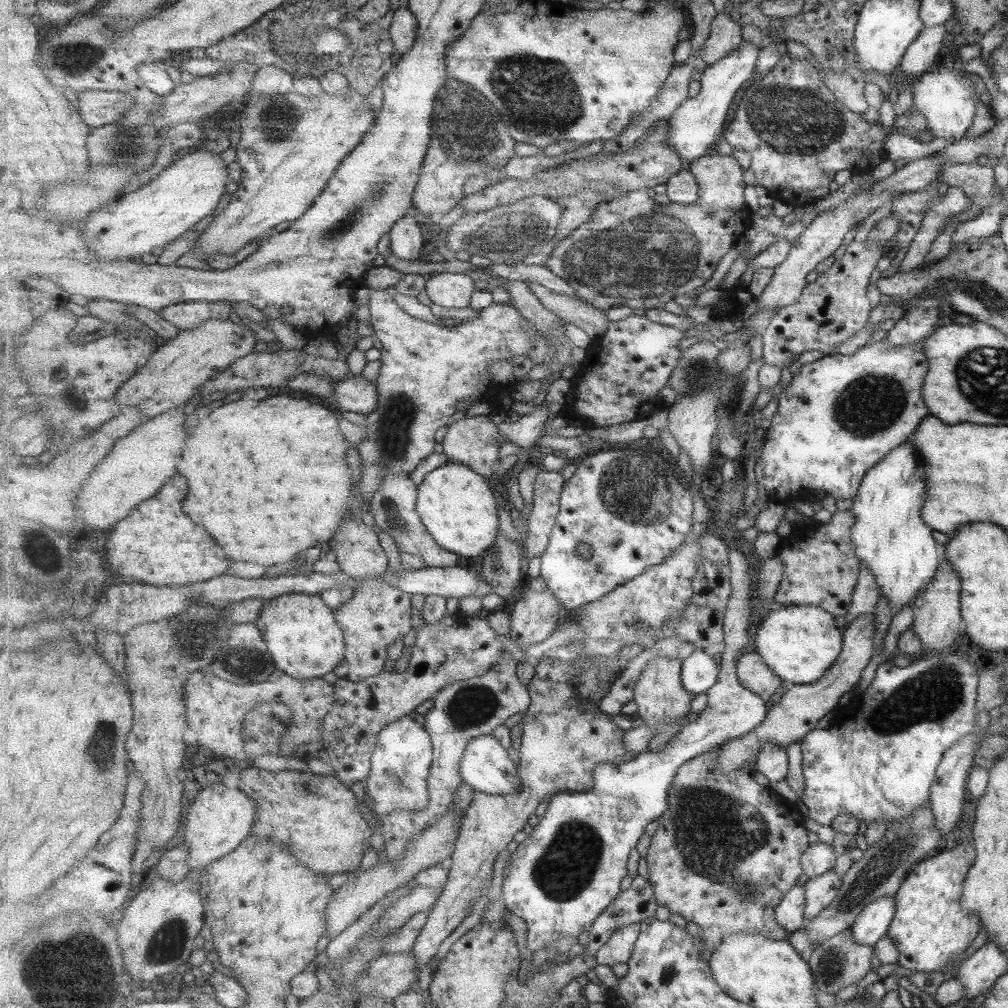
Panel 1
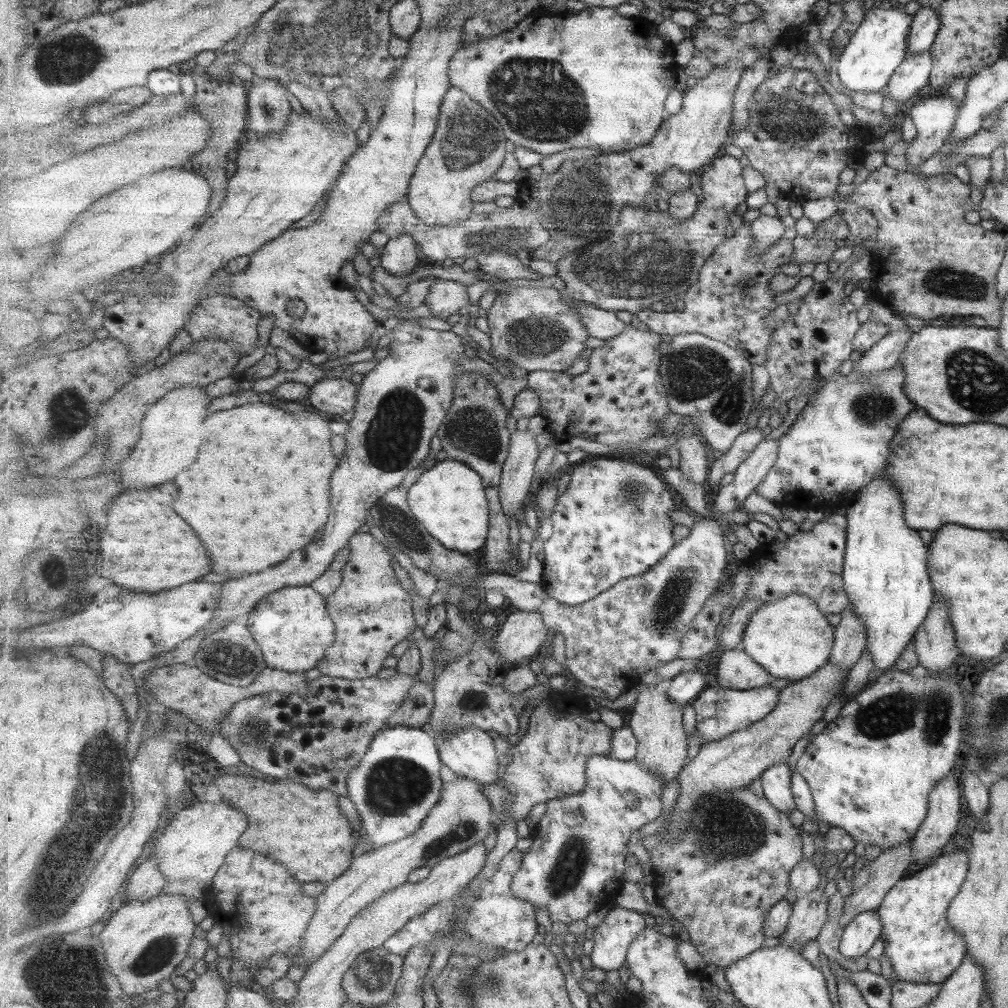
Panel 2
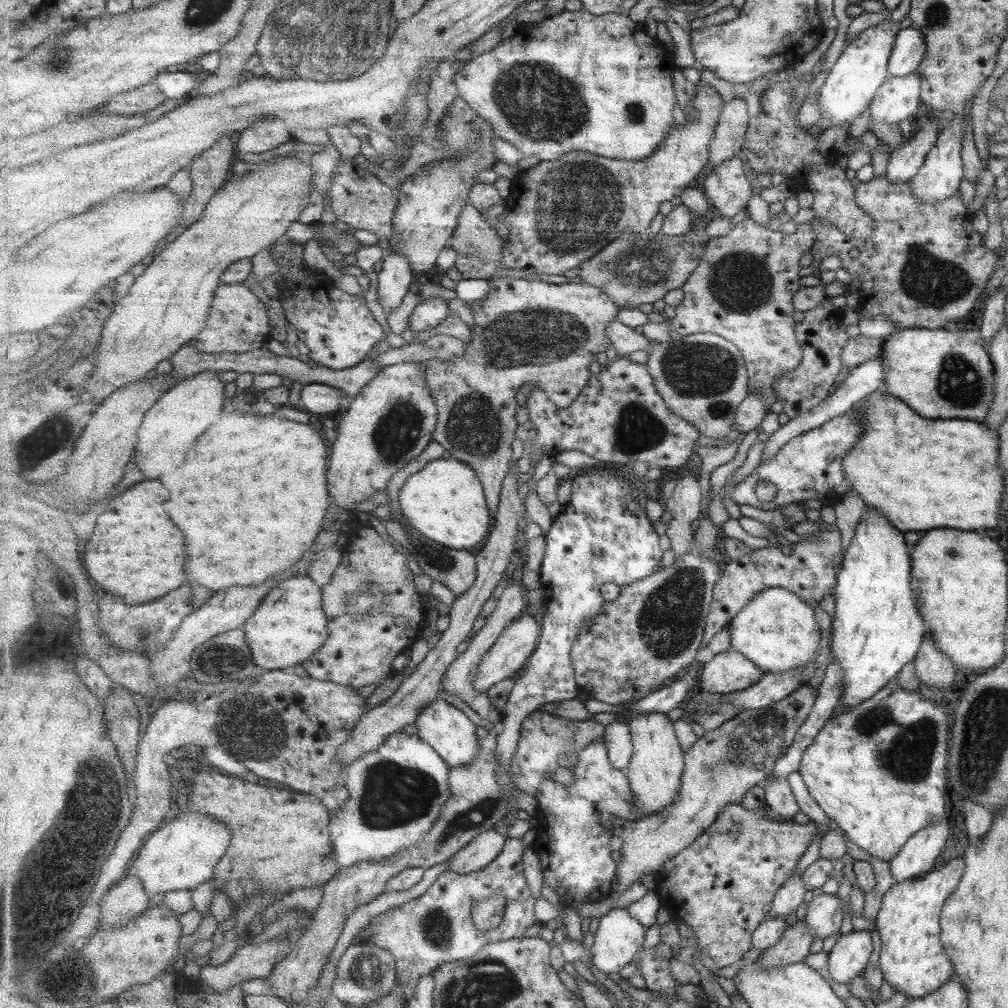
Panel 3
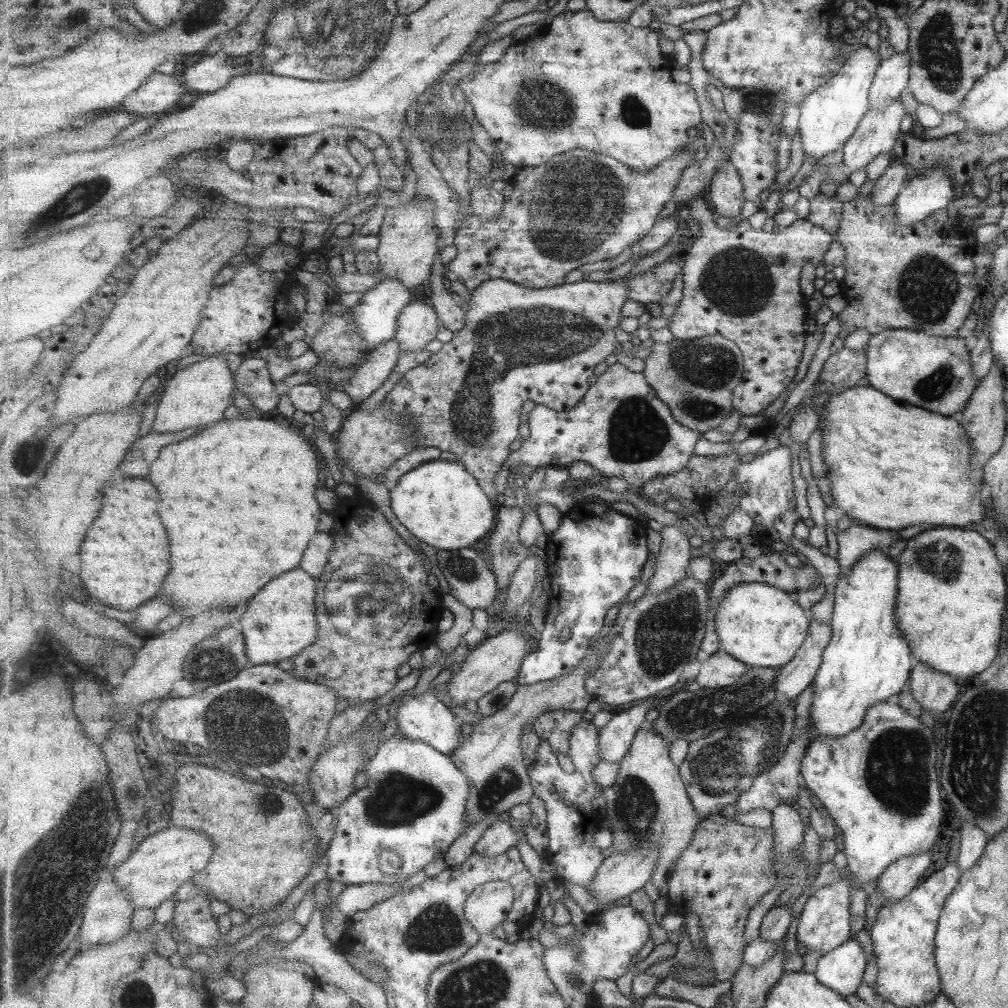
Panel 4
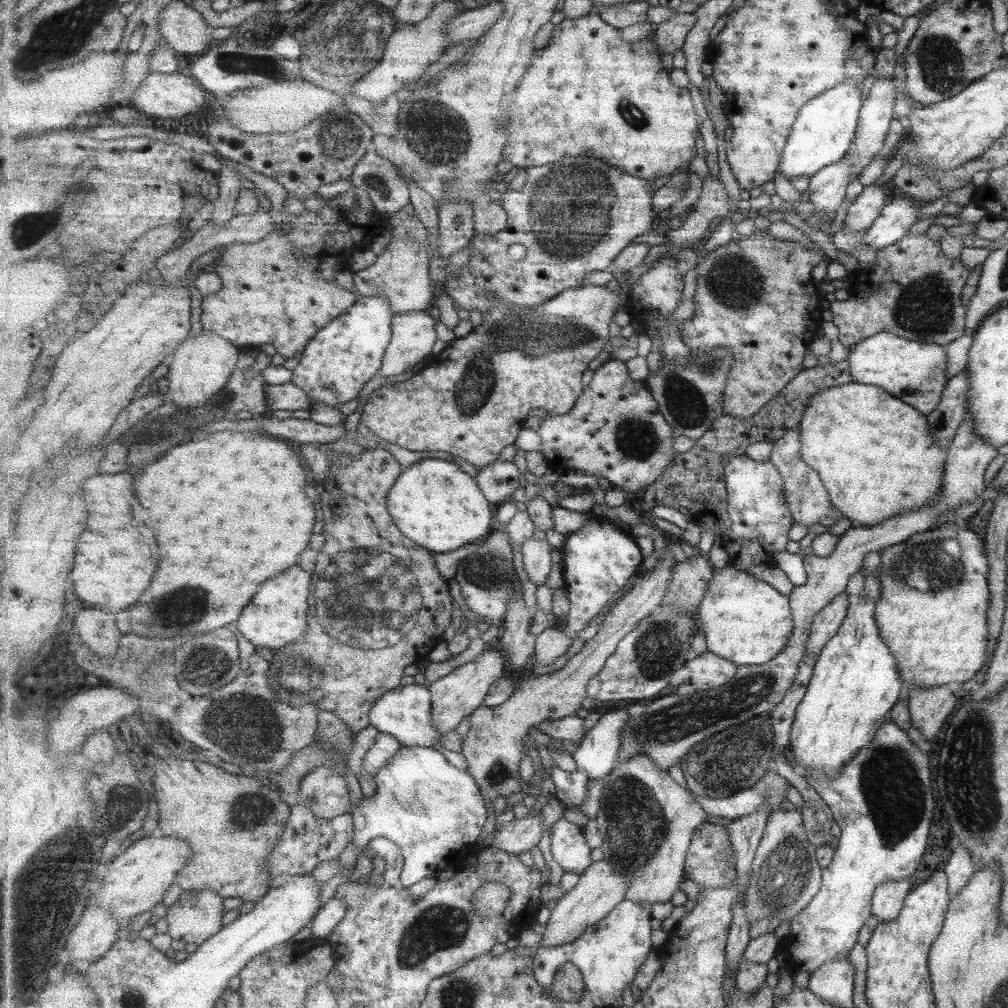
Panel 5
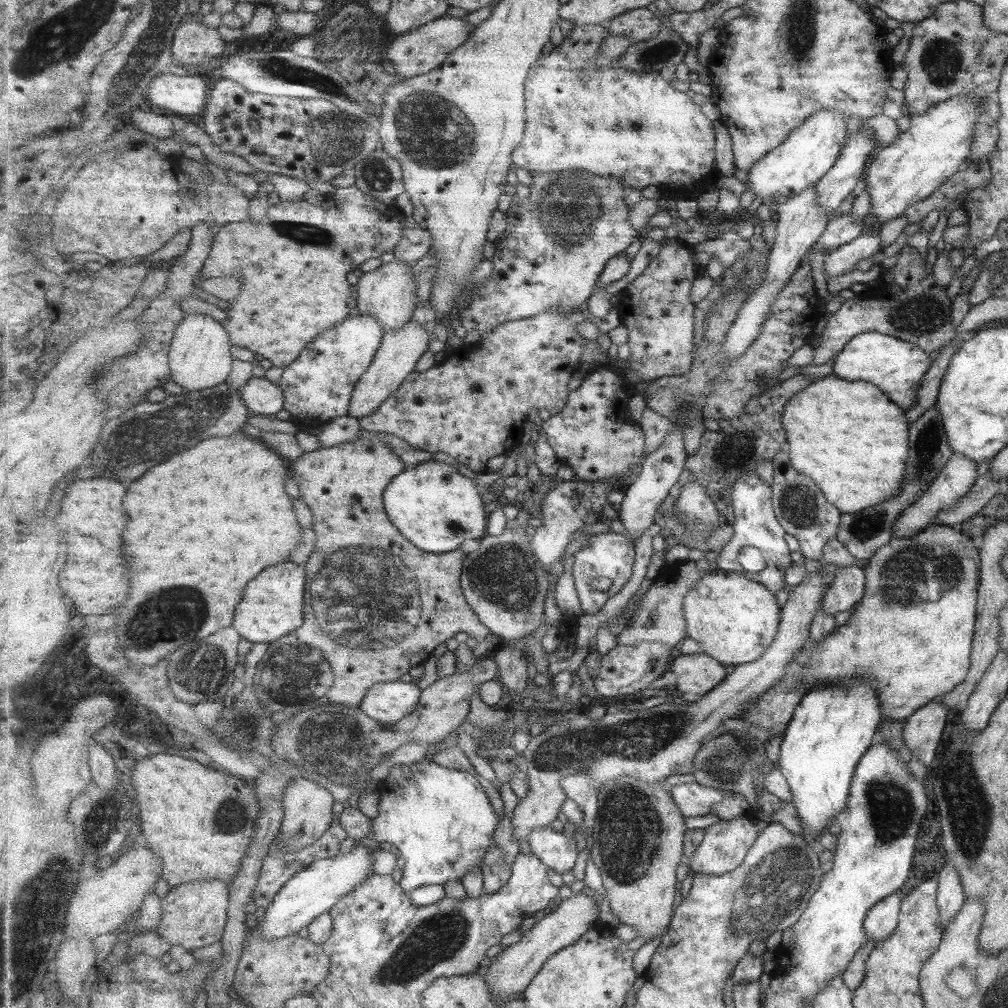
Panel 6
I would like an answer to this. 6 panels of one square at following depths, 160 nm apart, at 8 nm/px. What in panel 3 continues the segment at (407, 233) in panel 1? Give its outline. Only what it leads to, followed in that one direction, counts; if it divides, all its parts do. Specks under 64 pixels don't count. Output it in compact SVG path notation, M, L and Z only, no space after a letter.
M387 252L383 259L382 271L377 274L379 279L377 292L379 304L383 306L388 317L403 304L403 298L409 292L415 274L408 256Z

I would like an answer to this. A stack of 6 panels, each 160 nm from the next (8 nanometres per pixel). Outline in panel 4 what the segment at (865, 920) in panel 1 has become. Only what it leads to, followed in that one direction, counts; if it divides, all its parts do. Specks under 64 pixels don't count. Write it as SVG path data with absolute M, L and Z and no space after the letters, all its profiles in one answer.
M855 939L846 940L833 951L823 953L816 961L815 980L833 989L839 996L853 994L861 982L865 954Z

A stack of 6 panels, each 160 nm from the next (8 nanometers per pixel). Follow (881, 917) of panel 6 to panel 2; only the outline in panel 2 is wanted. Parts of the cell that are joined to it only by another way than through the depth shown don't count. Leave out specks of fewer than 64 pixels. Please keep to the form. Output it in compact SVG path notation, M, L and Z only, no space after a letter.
M951 768L950 775L941 779L930 792L926 818L912 839L912 869L920 867L942 848L959 822L961 794L955 780L956 770L957 768Z

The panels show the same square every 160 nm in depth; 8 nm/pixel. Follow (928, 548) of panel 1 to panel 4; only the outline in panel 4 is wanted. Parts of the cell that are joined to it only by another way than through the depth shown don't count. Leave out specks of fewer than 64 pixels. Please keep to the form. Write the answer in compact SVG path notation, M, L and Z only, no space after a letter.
M873 550L841 572L834 592L830 643L812 683L808 714L812 738L837 738L855 730L873 704L895 698L905 686L915 661L895 616L897 568L885 550Z

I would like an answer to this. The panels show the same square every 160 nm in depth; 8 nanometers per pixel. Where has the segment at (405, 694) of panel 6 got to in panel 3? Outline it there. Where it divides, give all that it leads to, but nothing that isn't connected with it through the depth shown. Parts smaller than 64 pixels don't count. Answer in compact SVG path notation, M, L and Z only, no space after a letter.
M441 697L424 708L416 726L418 728L417 735L426 740L451 767L461 768L466 764L471 764L480 753L477 725L469 720L459 708L455 708Z

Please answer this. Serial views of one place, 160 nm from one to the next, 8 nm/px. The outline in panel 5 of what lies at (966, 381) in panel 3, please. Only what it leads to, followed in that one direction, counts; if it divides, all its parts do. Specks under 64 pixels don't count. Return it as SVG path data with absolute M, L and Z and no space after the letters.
M879 332L855 343L846 361L850 364L853 383L882 388L924 416L934 411L942 398L942 392L946 390L946 348L940 344L918 343L891 333Z

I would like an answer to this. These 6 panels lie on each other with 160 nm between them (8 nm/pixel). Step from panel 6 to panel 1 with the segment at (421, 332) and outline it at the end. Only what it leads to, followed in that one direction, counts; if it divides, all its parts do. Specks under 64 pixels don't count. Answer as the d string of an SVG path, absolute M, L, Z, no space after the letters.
M437 273L428 280L426 290L430 300L445 308L469 307L476 291L475 279L467 273Z

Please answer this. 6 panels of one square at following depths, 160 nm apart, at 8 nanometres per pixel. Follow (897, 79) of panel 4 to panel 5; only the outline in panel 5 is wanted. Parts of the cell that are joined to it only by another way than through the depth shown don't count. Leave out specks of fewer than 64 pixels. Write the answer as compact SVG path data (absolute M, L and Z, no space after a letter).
M887 78L875 79L869 92L867 92L867 98L862 100L861 111L858 116L858 126L854 134L853 143L850 148L842 156L847 160L849 164L849 180L857 180L857 176L861 174L863 166L867 166L873 156L881 148L883 139L886 137L886 133L890 129L895 129L895 125L892 123L891 114L893 112L893 105L895 104L896 90L893 84L893 79Z

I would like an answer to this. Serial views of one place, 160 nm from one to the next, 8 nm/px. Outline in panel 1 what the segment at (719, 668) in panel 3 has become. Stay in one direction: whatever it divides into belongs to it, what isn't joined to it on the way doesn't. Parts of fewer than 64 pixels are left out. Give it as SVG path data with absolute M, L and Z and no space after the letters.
M752 648L738 662L738 675L748 689L770 704L778 690L783 692L789 687L788 682L777 676L763 656L759 656Z

